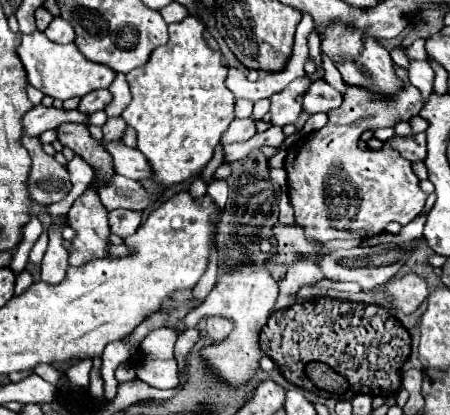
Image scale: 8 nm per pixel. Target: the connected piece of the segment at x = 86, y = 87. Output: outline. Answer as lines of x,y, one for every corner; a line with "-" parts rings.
38,30
34,34
28,34
28,36
24,34
16,52
24,64
24,70
28,74
28,82
34,88
38,88
40,92
44,92
46,96
60,98
60,100
82,98
92,90
108,88
116,76
114,70
108,68
106,64
96,64
96,62
86,60
74,44
54,44

